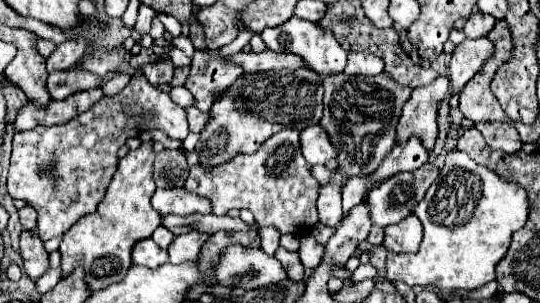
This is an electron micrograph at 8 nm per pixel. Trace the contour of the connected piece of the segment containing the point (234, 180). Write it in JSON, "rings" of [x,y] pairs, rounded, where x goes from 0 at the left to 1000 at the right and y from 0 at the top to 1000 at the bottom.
{"rings":[[[519,432],[504,446],[504,459],[489,465],[489,485],[467,512],[448,512],[444,525],[430,525],[404,551],[356,551],[352,584],[341,617],[363,644],[385,650],[393,663],[400,710],[419,710],[426,690],[463,690],[478,749],[511,749],[522,776],[567,776],[589,736],[585,703],[585,644],[593,644],[593,604],[574,564],[574,545],[556,512],[556,432]]]}

